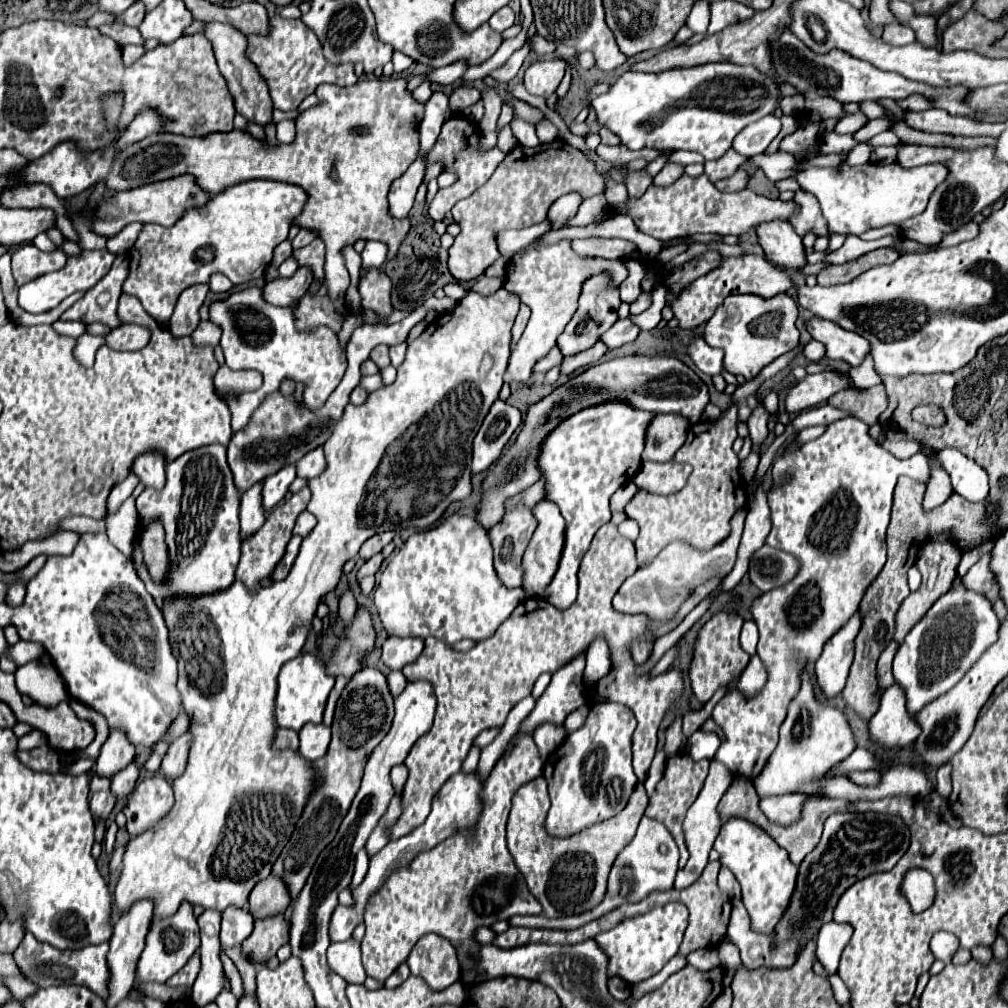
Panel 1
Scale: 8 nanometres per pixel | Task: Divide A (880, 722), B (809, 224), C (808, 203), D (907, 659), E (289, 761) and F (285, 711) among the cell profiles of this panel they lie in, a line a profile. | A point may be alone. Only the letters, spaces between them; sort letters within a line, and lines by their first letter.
A
B C
D
E
F

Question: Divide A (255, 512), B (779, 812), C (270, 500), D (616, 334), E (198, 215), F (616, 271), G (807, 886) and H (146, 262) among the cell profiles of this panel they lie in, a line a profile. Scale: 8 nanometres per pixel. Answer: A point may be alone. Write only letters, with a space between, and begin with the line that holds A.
A
B
C
D
E H
F
G

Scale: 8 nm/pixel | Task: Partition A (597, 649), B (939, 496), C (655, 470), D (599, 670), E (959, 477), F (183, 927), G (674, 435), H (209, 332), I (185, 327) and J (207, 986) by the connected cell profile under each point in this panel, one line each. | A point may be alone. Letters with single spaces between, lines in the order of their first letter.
A D
B
C
E
F
G
H
I
J

